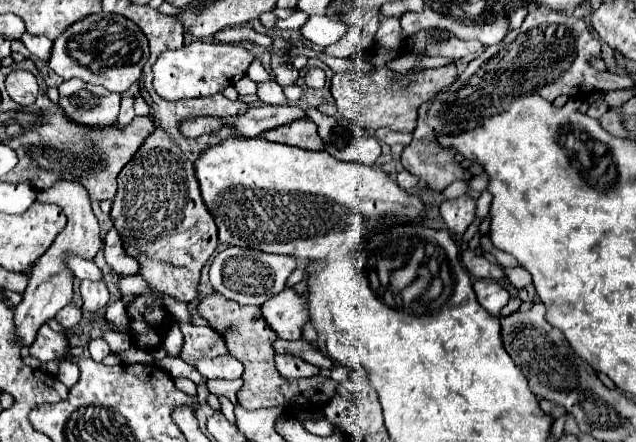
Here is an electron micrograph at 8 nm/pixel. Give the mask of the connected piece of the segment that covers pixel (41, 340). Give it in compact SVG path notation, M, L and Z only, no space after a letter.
M44 325L38 331L36 341L30 347L30 355L34 359L38 359L40 363L52 361L52 359L64 355L66 351L68 351L68 339L66 339L66 335L52 331L48 325Z

